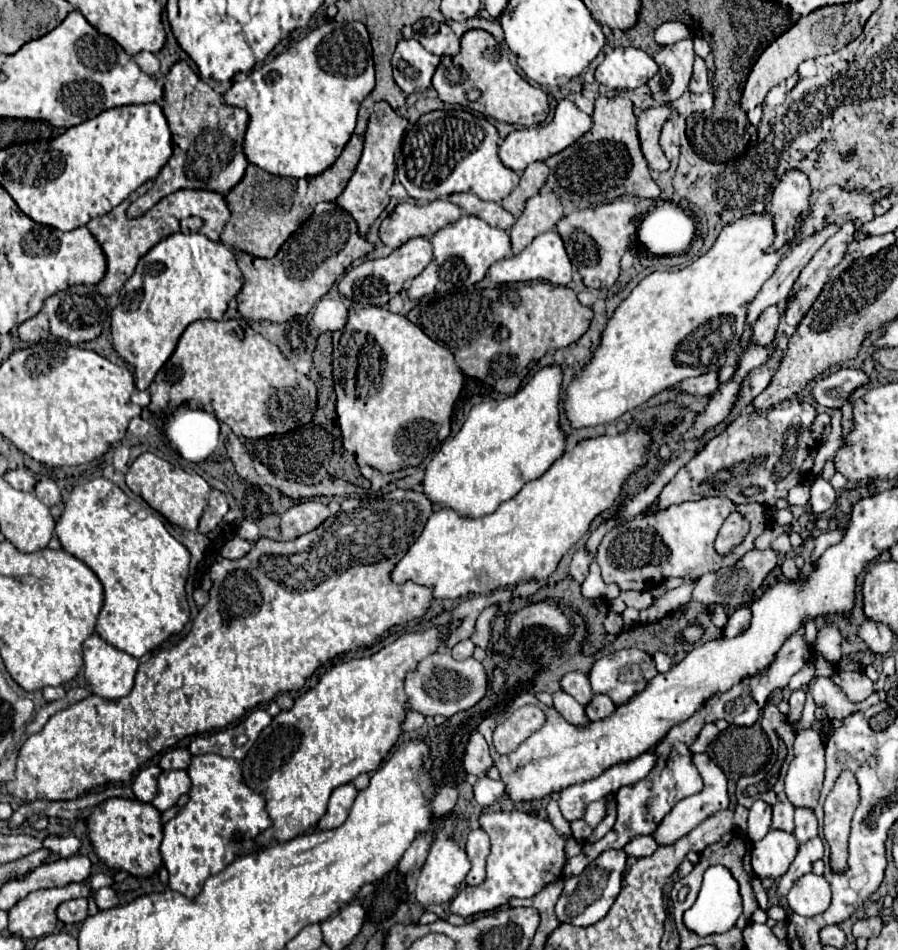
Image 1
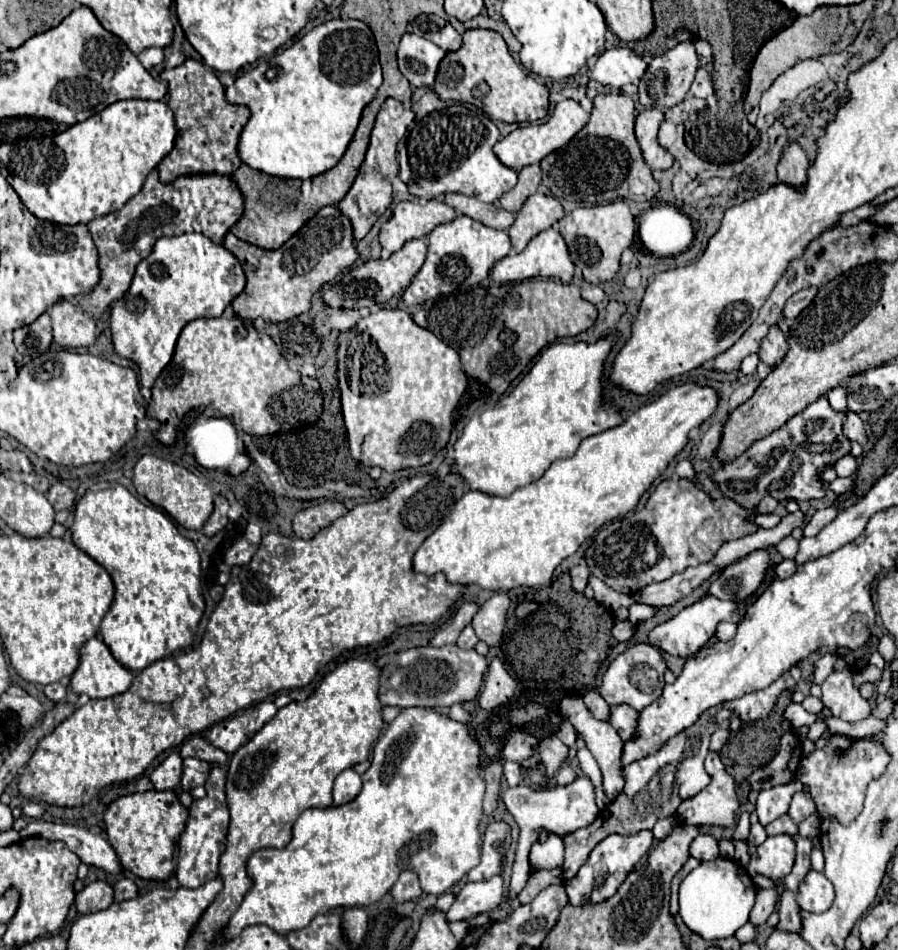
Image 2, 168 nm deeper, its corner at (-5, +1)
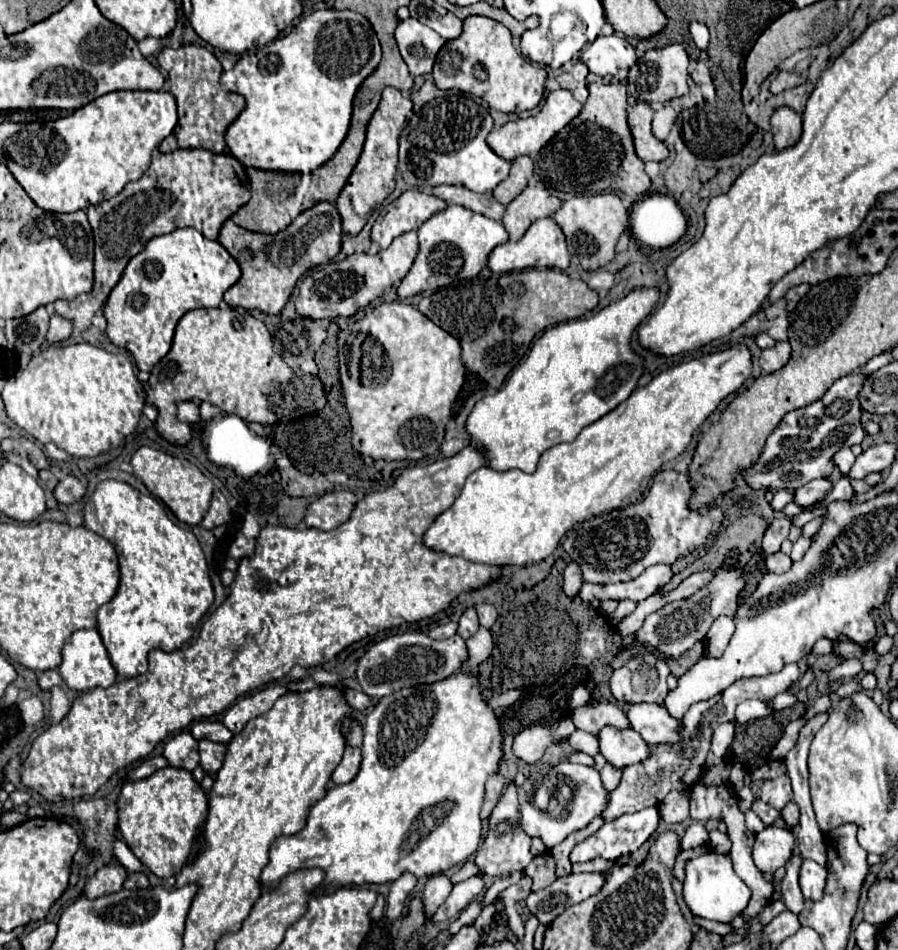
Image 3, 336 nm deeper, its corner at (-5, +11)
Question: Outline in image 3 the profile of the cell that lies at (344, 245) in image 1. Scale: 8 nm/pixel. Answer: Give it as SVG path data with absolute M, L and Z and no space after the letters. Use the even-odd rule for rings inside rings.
M325 201L303 211L285 231L277 233L275 237L247 231L235 225L231 219L225 221L217 241L241 267L241 277L225 293L225 303L229 307L259 309L267 315L277 315L289 301L297 279L309 269L329 263L339 253L341 235L341 215L333 203Z

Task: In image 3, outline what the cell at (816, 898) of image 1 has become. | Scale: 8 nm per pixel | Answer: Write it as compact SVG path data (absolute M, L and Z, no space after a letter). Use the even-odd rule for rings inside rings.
M803 859L803 865L799 869L799 885L805 899L819 901L823 897L825 883L827 883L827 869L811 859Z

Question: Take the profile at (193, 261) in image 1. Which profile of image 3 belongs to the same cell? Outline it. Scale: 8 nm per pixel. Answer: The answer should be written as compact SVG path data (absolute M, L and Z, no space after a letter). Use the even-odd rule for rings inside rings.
M175 229L169 235L153 237L153 241L149 241L149 245L145 245L145 249L127 263L121 279L109 293L103 309L107 319L107 337L113 345L131 351L139 371L151 371L169 353L177 321L191 309L217 307L223 301L223 293L235 285L239 277L241 269L227 249L219 241L205 239L195 229Z

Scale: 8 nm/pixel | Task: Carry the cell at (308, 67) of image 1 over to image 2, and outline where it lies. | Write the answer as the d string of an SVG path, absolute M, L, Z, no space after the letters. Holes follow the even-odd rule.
M331 19L331 21L325 21L321 23L319 27L315 27L313 31L309 31L303 39L297 39L291 47L279 51L277 55L273 55L269 61L261 61L257 63L251 71L239 75L235 79L235 83L231 87L227 87L227 101L229 103L235 103L235 105L245 105L251 109L251 119L247 121L247 125L243 127L243 133L241 133L241 139L239 139L239 157L243 159L243 163L247 163L249 167L257 169L257 171L263 171L267 175L275 175L275 177L285 177L285 179L311 179L325 171L329 171L331 167L335 167L339 163L339 159L343 157L357 125L359 125L359 119L361 119L361 113L363 109L373 101L377 89L381 87L381 65L379 65L379 57L377 57L377 45L375 45L375 39L373 39L373 33L369 29L367 23L363 21L357 21L357 19Z

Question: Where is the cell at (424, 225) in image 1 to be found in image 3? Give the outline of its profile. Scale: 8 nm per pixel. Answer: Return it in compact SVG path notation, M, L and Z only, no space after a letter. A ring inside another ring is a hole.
M409 189L389 205L387 213L377 217L371 229L371 241L381 249L387 249L395 237L407 231L417 231L431 215L443 211L445 207L447 203L443 199Z

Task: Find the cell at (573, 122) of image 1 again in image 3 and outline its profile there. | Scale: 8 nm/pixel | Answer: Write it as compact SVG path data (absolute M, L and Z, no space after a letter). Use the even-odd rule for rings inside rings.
M559 89L559 91L551 91L541 107L541 111L533 117L527 119L517 119L511 123L505 123L499 129L493 129L487 137L487 145L503 159L513 161L519 155L537 155L541 151L541 147L555 135L559 133L571 119L575 119L579 115L579 111L583 109L583 105L579 101L575 101L575 97L571 95L571 91Z

